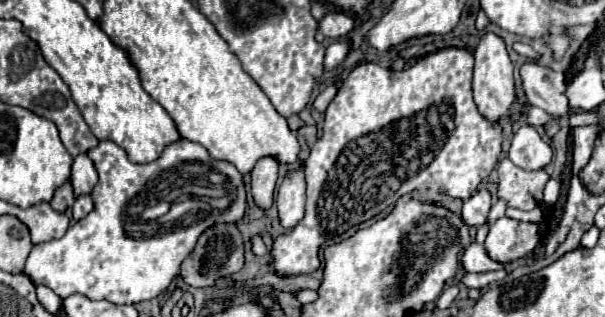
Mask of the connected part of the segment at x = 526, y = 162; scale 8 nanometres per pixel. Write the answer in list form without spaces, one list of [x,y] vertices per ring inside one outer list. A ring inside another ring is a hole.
[[[523,125],[511,141],[509,159],[525,169],[525,171],[539,171],[545,169],[545,165],[553,159],[553,149],[549,143],[545,143],[539,133],[531,125]]]

